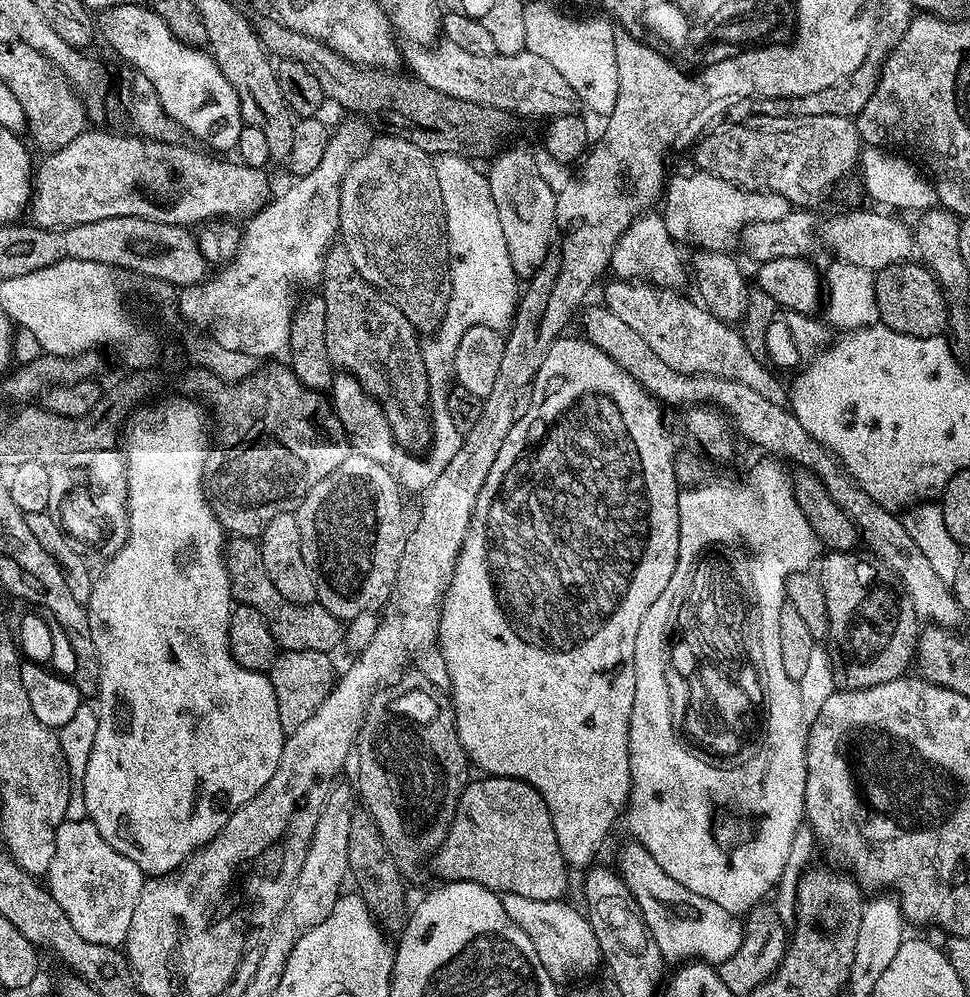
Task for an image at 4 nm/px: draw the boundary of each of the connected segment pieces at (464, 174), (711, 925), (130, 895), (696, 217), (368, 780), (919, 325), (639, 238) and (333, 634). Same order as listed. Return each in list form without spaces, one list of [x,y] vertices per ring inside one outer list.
[[[442,153],[433,159],[434,174],[438,174],[438,190],[442,190],[442,202],[448,227],[448,255],[452,262],[452,293],[444,317],[440,319],[434,335],[436,340],[423,341],[424,365],[428,375],[428,398],[430,406],[446,406],[448,392],[454,387],[454,354],[458,354],[458,342],[462,342],[462,334],[474,326],[490,326],[497,330],[512,327],[512,321],[518,315],[516,299],[520,296],[521,285],[514,274],[514,266],[510,262],[510,250],[506,246],[506,237],[502,235],[502,225],[498,219],[498,206],[495,205],[488,177],[481,173],[468,156],[454,153]]]
[[[628,842],[624,853],[620,856],[618,871],[626,882],[630,894],[636,899],[640,917],[646,922],[654,942],[658,942],[658,950],[664,956],[665,961],[719,962],[730,958],[730,954],[734,954],[734,950],[738,950],[738,946],[742,946],[744,924],[741,917],[718,906],[718,902],[714,902],[710,898],[694,894],[694,890],[686,890],[686,886],[682,886],[682,882],[674,882],[674,878],[670,878],[666,874],[666,870],[662,870],[662,866],[658,866],[658,862],[654,862],[652,855],[640,844]]]
[[[66,818],[58,826],[54,858],[50,858],[46,873],[46,887],[86,942],[115,948],[127,941],[130,918],[134,918],[134,906],[138,906],[138,894],[145,879],[145,873],[137,864],[118,854],[118,850],[98,834],[91,820]]]
[[[695,170],[689,176],[676,176],[667,181],[666,200],[668,196],[668,208],[676,212],[676,220],[684,232],[692,232],[692,240],[697,249],[708,251],[728,252],[737,243],[738,233],[744,225],[750,222],[775,222],[778,218],[786,218],[790,205],[782,194],[776,194],[767,190],[749,190],[735,184],[729,184],[722,178],[712,175],[705,170]]]
[[[419,670],[411,671],[405,671],[399,678],[385,683],[368,701],[354,745],[354,764],[356,760],[356,772],[360,775],[359,799],[374,818],[393,856],[428,858],[440,847],[456,816],[460,795],[470,776],[470,761],[458,738],[456,711],[452,709],[449,693],[430,682]]]
[[[905,262],[902,264],[891,264],[876,272],[876,297],[878,298],[878,310],[880,320],[887,328],[894,329],[914,338],[930,338],[931,336],[944,336],[944,327],[948,324],[948,304],[944,301],[945,289],[939,280],[924,267],[923,263]]]
[[[654,212],[640,216],[626,229],[609,264],[611,273],[621,280],[643,282],[665,290],[678,290],[688,278],[688,268],[667,224]]]
[[[232,536],[226,544],[226,563],[228,577],[232,583],[232,598],[236,604],[245,604],[266,618],[270,626],[270,634],[283,651],[314,650],[315,652],[333,651],[336,643],[341,643],[341,621],[330,614],[319,602],[315,604],[295,604],[282,594],[278,594],[278,586],[270,582],[270,574],[266,574],[266,566],[262,566],[262,554],[259,543],[246,536]]]

